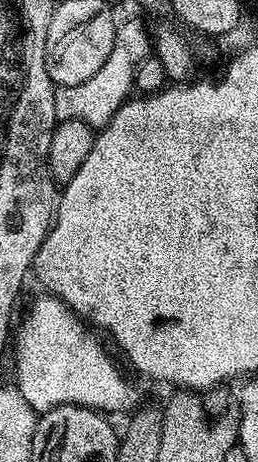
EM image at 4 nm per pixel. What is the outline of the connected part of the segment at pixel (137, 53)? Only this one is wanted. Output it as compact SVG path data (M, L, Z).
M136 19L121 22L116 28L110 57L106 57L106 61L102 61L102 69L98 69L98 73L94 73L94 77L82 81L82 85L56 87L54 113L57 120L86 121L86 125L95 128L98 123L96 114L99 111L105 111L105 113L117 111L123 105L124 100L133 94L136 67L152 54L153 36L150 34L149 28L144 28Z

